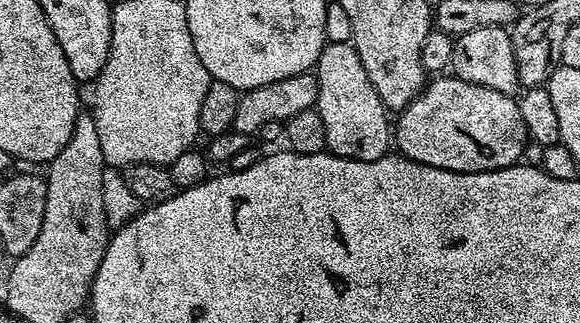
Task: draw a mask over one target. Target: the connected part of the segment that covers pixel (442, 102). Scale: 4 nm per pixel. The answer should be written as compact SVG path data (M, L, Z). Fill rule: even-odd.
M437 75L409 106L396 114L391 137L396 152L415 163L439 167L443 171L482 173L518 164L525 156L529 132L523 127L523 115L519 115L516 96L491 91L491 87L479 87L452 75Z

